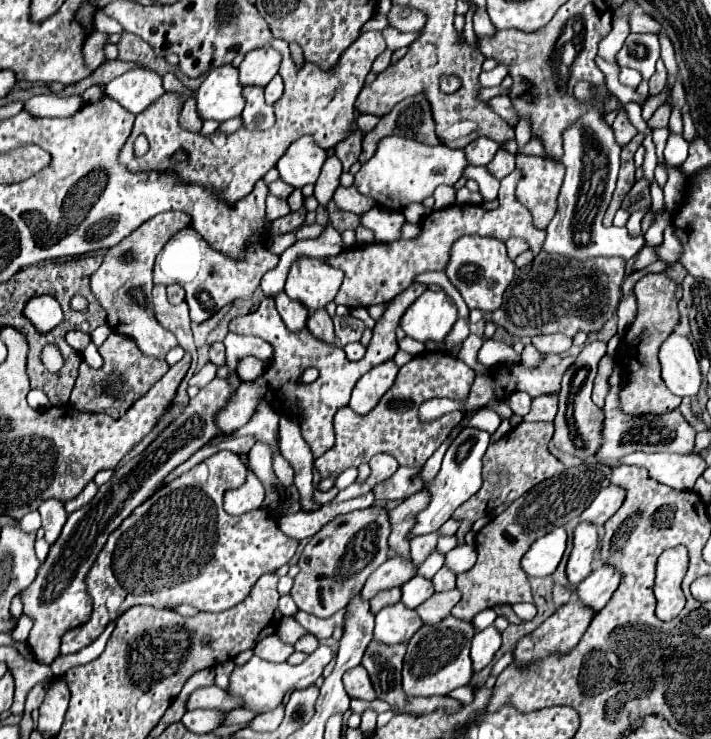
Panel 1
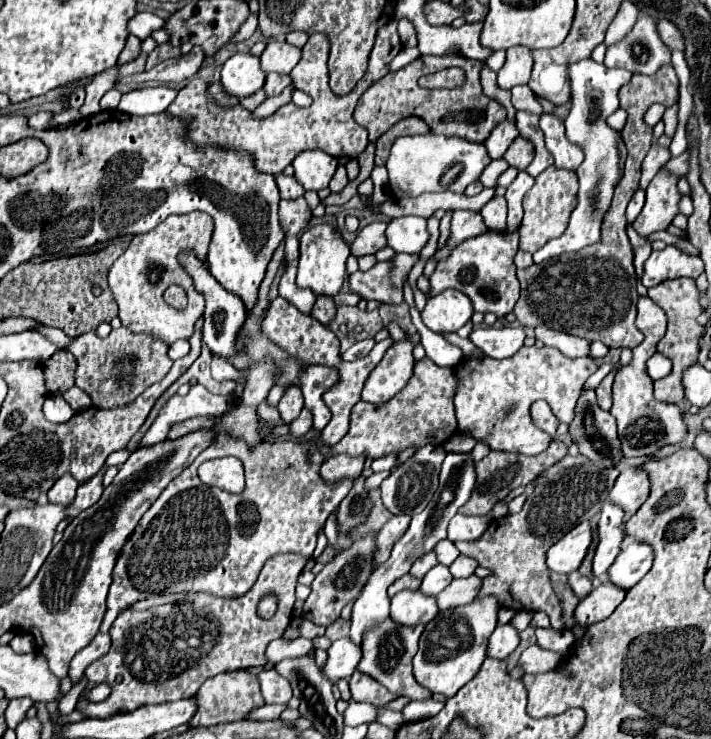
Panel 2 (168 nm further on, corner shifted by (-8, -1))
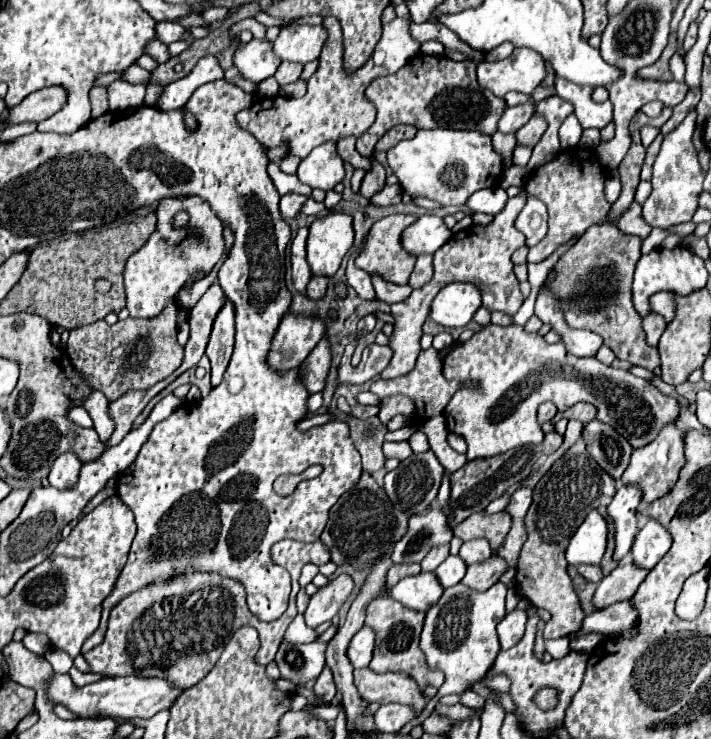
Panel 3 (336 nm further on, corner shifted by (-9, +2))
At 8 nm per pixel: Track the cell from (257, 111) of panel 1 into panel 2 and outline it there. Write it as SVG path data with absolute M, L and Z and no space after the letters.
M269 73L267 75L267 81L265 81L265 91L269 97L273 95L279 95L287 85L291 85L291 75L283 75L283 73Z

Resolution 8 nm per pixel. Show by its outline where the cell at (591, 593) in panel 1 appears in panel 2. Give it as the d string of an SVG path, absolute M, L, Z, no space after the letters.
M633 541L627 549L623 549L619 553L615 563L611 565L609 579L611 579L611 583L615 583L619 587L629 589L637 581L641 581L641 577L647 575L651 565L653 565L651 545L643 543L643 541Z

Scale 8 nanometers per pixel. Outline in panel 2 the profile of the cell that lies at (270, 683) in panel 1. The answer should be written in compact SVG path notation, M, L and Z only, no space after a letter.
M349 637L337 639L327 653L329 659L323 669L323 675L327 675L327 679L331 679L333 683L337 683L339 679L349 679L363 657L361 647L355 645Z

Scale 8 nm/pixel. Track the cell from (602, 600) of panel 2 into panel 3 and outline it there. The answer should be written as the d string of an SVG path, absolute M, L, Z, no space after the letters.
M626 562L624 566L614 568L608 576L604 576L594 592L594 606L596 610L608 608L616 602L630 600L634 592L638 590L640 582L646 578L648 570L636 568L632 562Z

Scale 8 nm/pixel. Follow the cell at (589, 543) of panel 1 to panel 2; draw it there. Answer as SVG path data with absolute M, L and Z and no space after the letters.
M607 501L601 509L601 519L599 519L599 545L593 557L593 575L603 575L607 569L613 565L615 557L621 551L621 541L625 537L625 511Z

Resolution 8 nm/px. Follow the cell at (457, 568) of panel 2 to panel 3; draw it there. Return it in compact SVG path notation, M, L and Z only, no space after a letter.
M470 540L470 542L464 542L460 548L460 558L468 566L482 562L482 560L488 560L490 556L492 556L492 550L490 550L490 544L486 540Z

